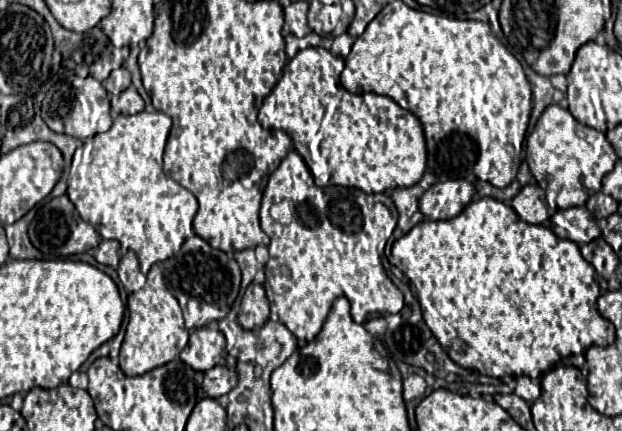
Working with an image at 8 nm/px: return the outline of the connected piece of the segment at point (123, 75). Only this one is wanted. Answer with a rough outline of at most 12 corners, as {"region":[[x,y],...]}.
{"region":[[124,67],[113,70],[103,84],[109,94],[119,95],[131,85]]}

